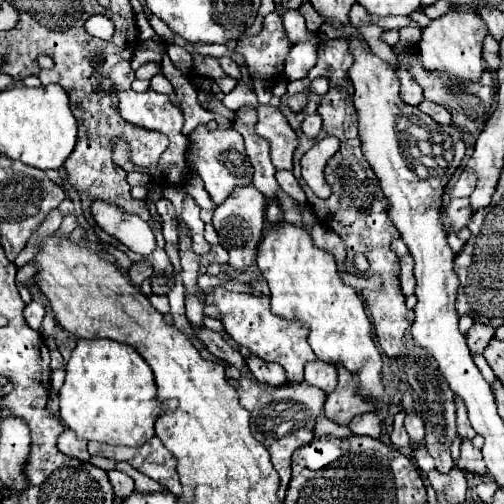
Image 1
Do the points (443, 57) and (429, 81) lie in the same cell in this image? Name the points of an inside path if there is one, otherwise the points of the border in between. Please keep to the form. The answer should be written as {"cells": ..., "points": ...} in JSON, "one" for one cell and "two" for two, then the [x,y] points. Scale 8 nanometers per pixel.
{"cells":"two","points":[[418,47],[418,57],[420,57],[426,69],[429,69],[431,72],[438,72],[440,75],[450,75],[451,78],[458,78],[462,81]]}

